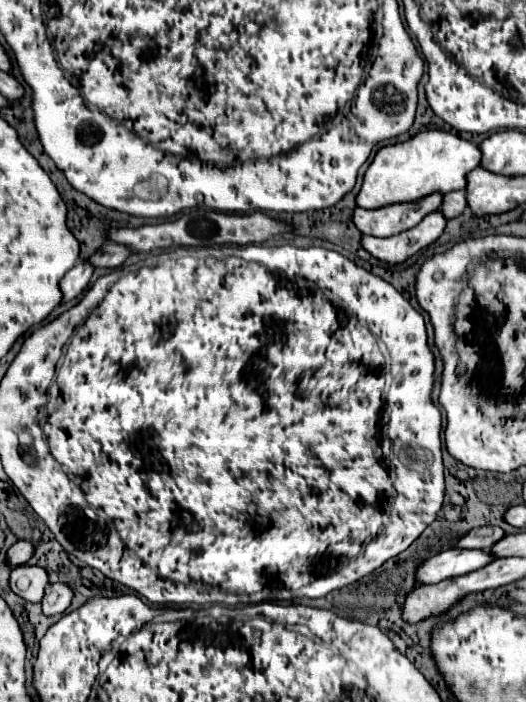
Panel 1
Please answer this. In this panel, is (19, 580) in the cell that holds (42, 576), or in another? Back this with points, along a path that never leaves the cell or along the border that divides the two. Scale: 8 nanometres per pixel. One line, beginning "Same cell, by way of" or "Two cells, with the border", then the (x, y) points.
Same cell, by way of (23, 577)

